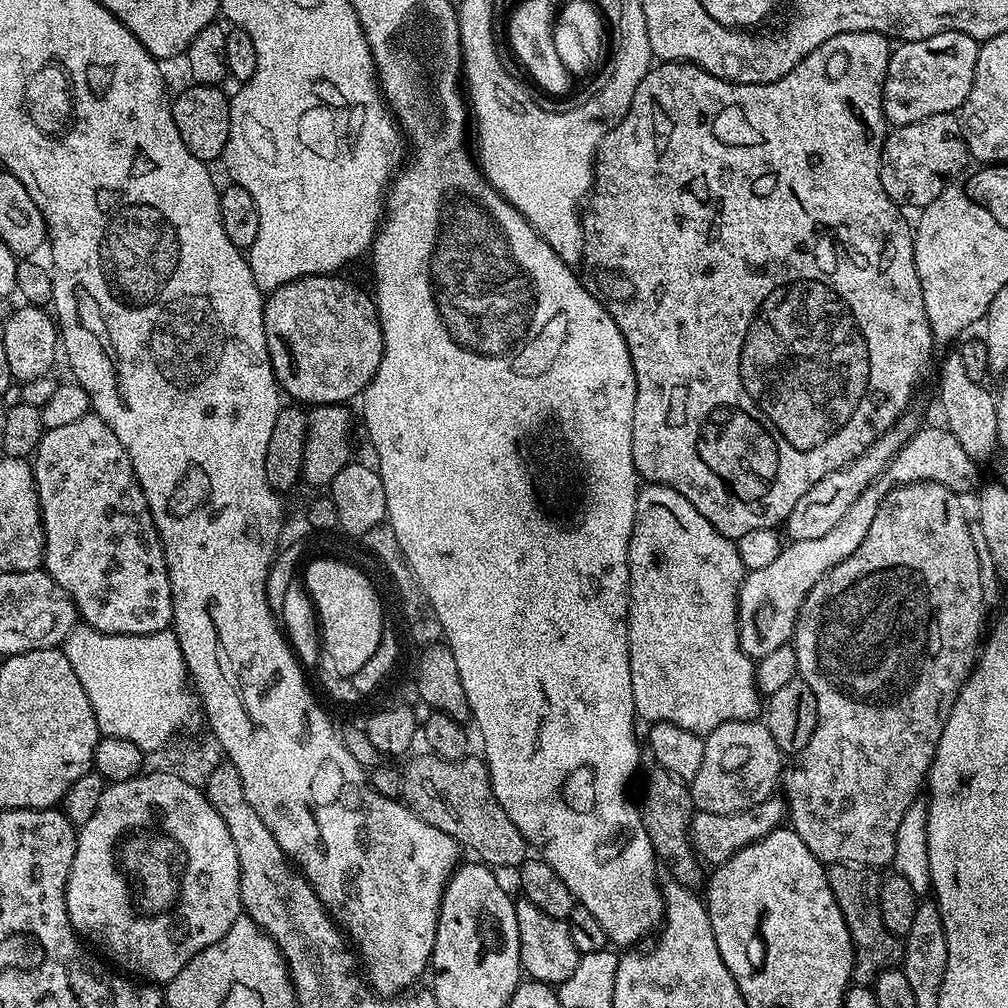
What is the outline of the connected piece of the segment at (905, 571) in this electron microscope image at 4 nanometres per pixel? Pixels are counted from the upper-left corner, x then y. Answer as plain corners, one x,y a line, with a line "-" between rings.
933,480
902,484
899,488
890,489
884,501
878,506
878,514
874,514
874,522
870,525
870,530
866,533
866,538
863,540
862,546
858,546
858,550
854,550
854,554
850,554
850,558
838,562
838,566
834,566
834,570
827,572
816,583
814,590
810,590
810,594
806,594
806,598
800,607
800,613
796,619
796,630
790,643
796,649
796,670
799,679
804,680
806,686
810,686
810,690
814,690
814,698
818,702
818,722
816,723
814,734
810,734
810,742
806,742
806,746
800,752
795,753
794,760
796,760
796,764
790,765
789,768
787,765
783,769
782,796
786,801
786,816
790,821
790,826
798,834
798,838
802,838
802,842
806,842
806,850
810,850
810,854
814,854
814,858
818,858
821,864
825,866
829,864
857,864
863,868
884,870
884,867
887,869
891,865
894,858
894,842
896,841
898,826
902,826
902,818
906,818
906,810
910,810
910,806
917,803
919,796
916,795
919,792
921,795
922,789
925,787
932,759
938,750
938,738
942,738
942,730
946,726
946,718
950,714
950,710
954,706
954,702
958,698
962,686
968,681
968,675
972,673
977,655
982,647
982,633
985,631
984,613
986,613
986,608
983,602
982,581
979,578
979,558
978,552
974,548
973,539
970,536
970,520
969,517
964,517
964,508
960,505
960,500
961,497
957,493
951,492
945,484
936,484

